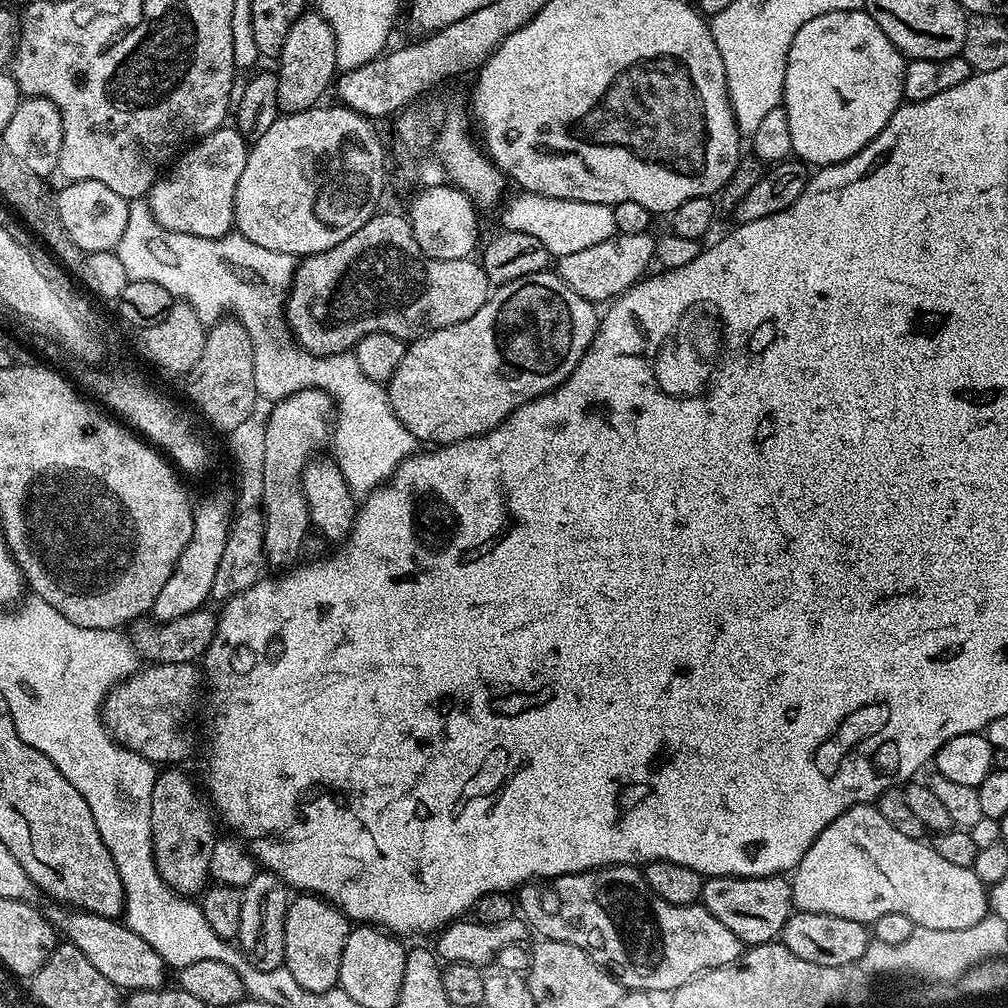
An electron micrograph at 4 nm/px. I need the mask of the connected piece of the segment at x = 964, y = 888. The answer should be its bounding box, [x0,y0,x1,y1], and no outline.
[790,804,990,930]

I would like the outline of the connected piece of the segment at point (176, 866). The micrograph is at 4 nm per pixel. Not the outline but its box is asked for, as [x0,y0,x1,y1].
[151,768,218,896]

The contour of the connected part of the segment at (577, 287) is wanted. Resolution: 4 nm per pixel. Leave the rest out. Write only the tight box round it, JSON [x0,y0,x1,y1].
[554,232,658,304]

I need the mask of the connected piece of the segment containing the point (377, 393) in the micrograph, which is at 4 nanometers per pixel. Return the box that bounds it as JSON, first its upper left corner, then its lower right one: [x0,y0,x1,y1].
[115,202,418,498]

